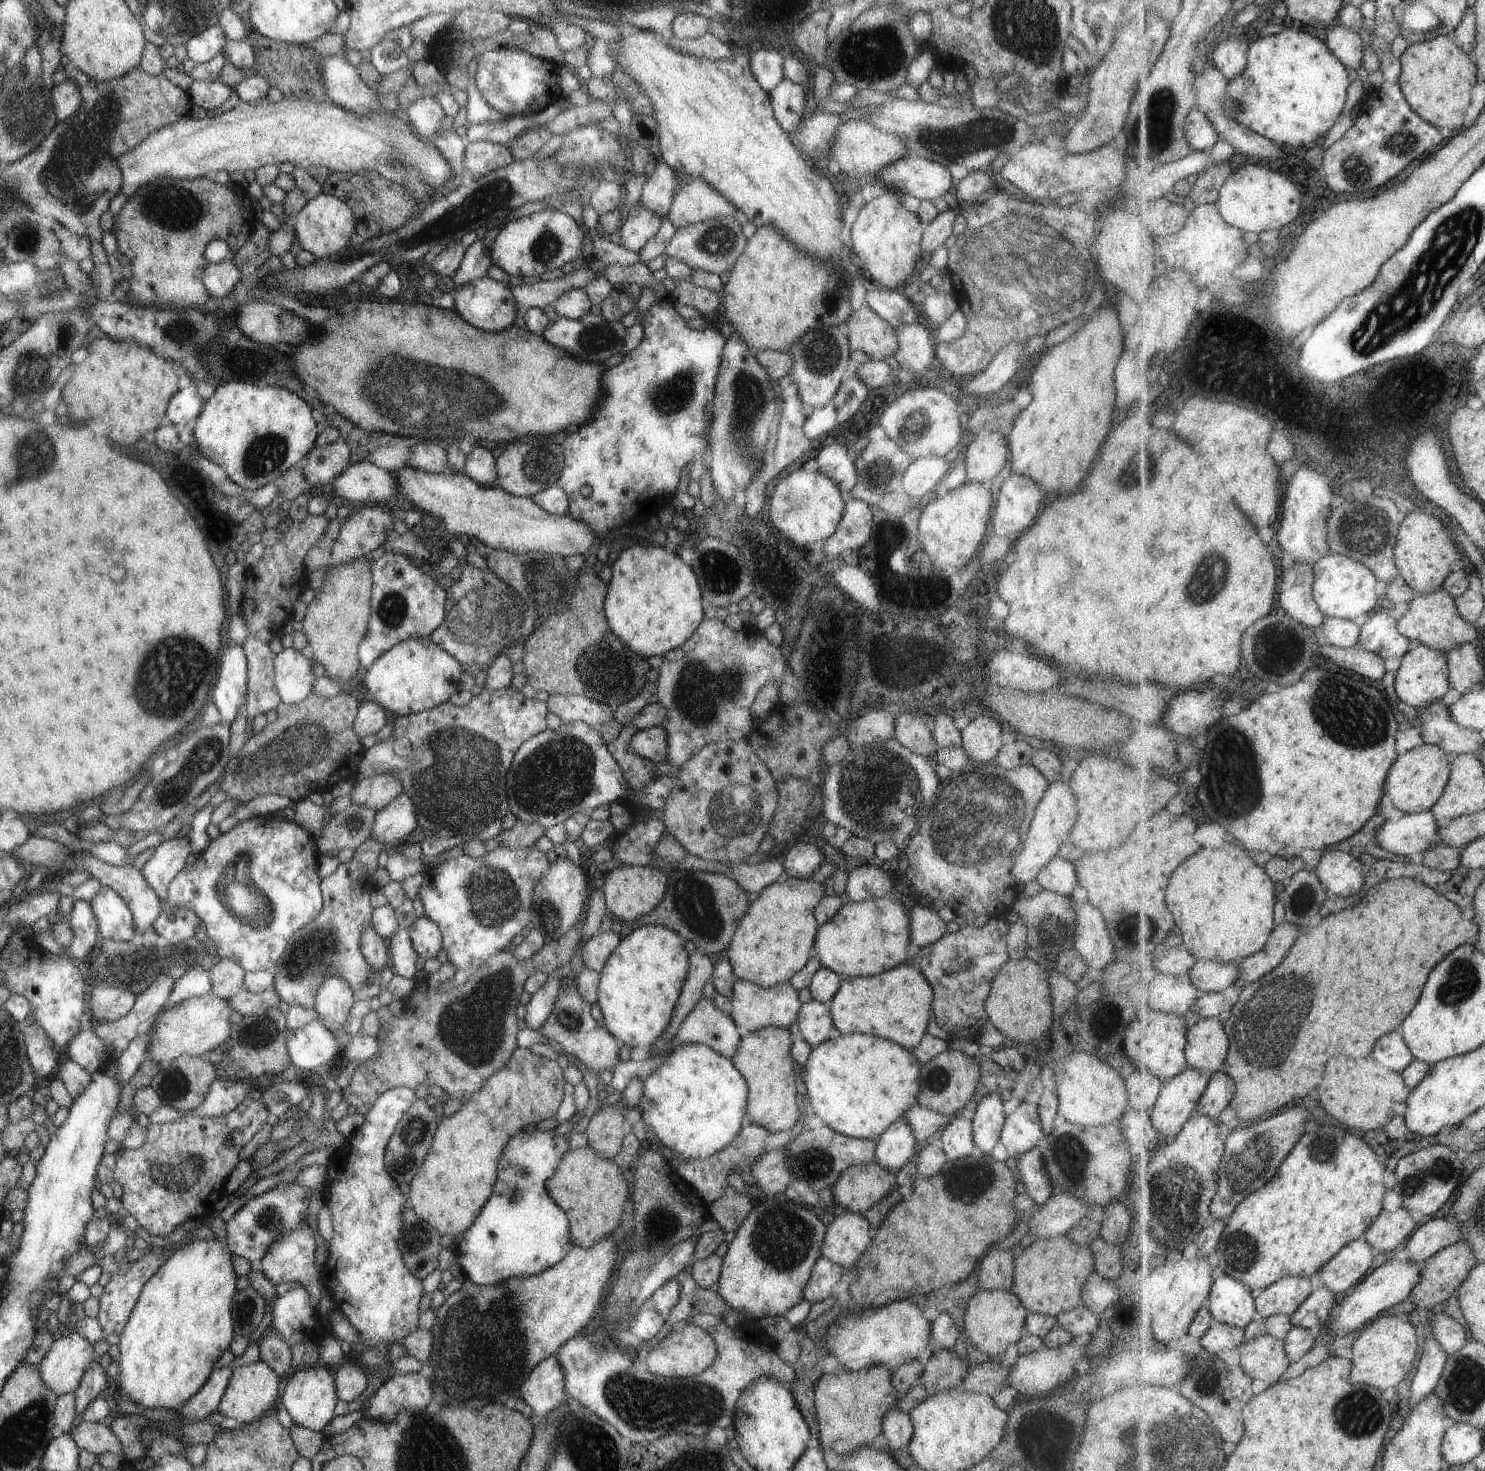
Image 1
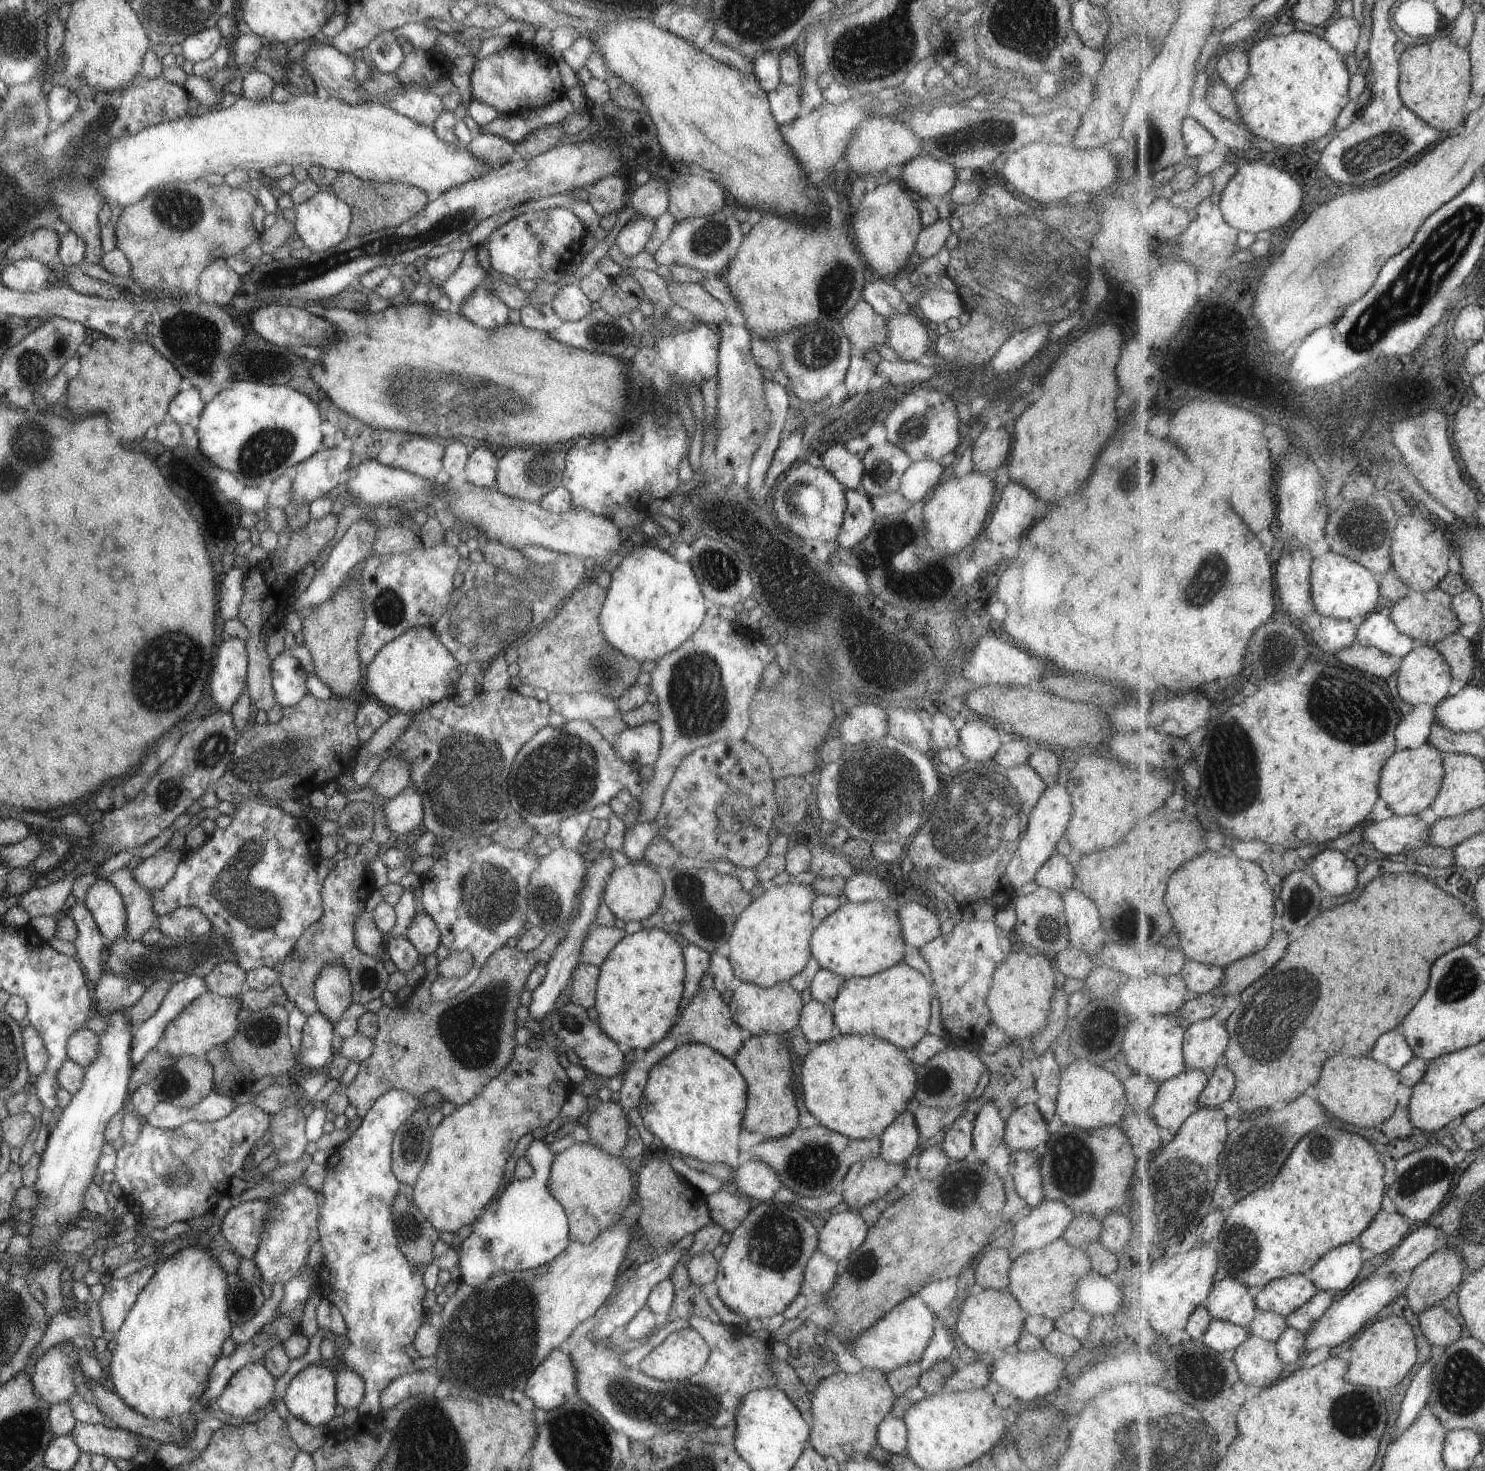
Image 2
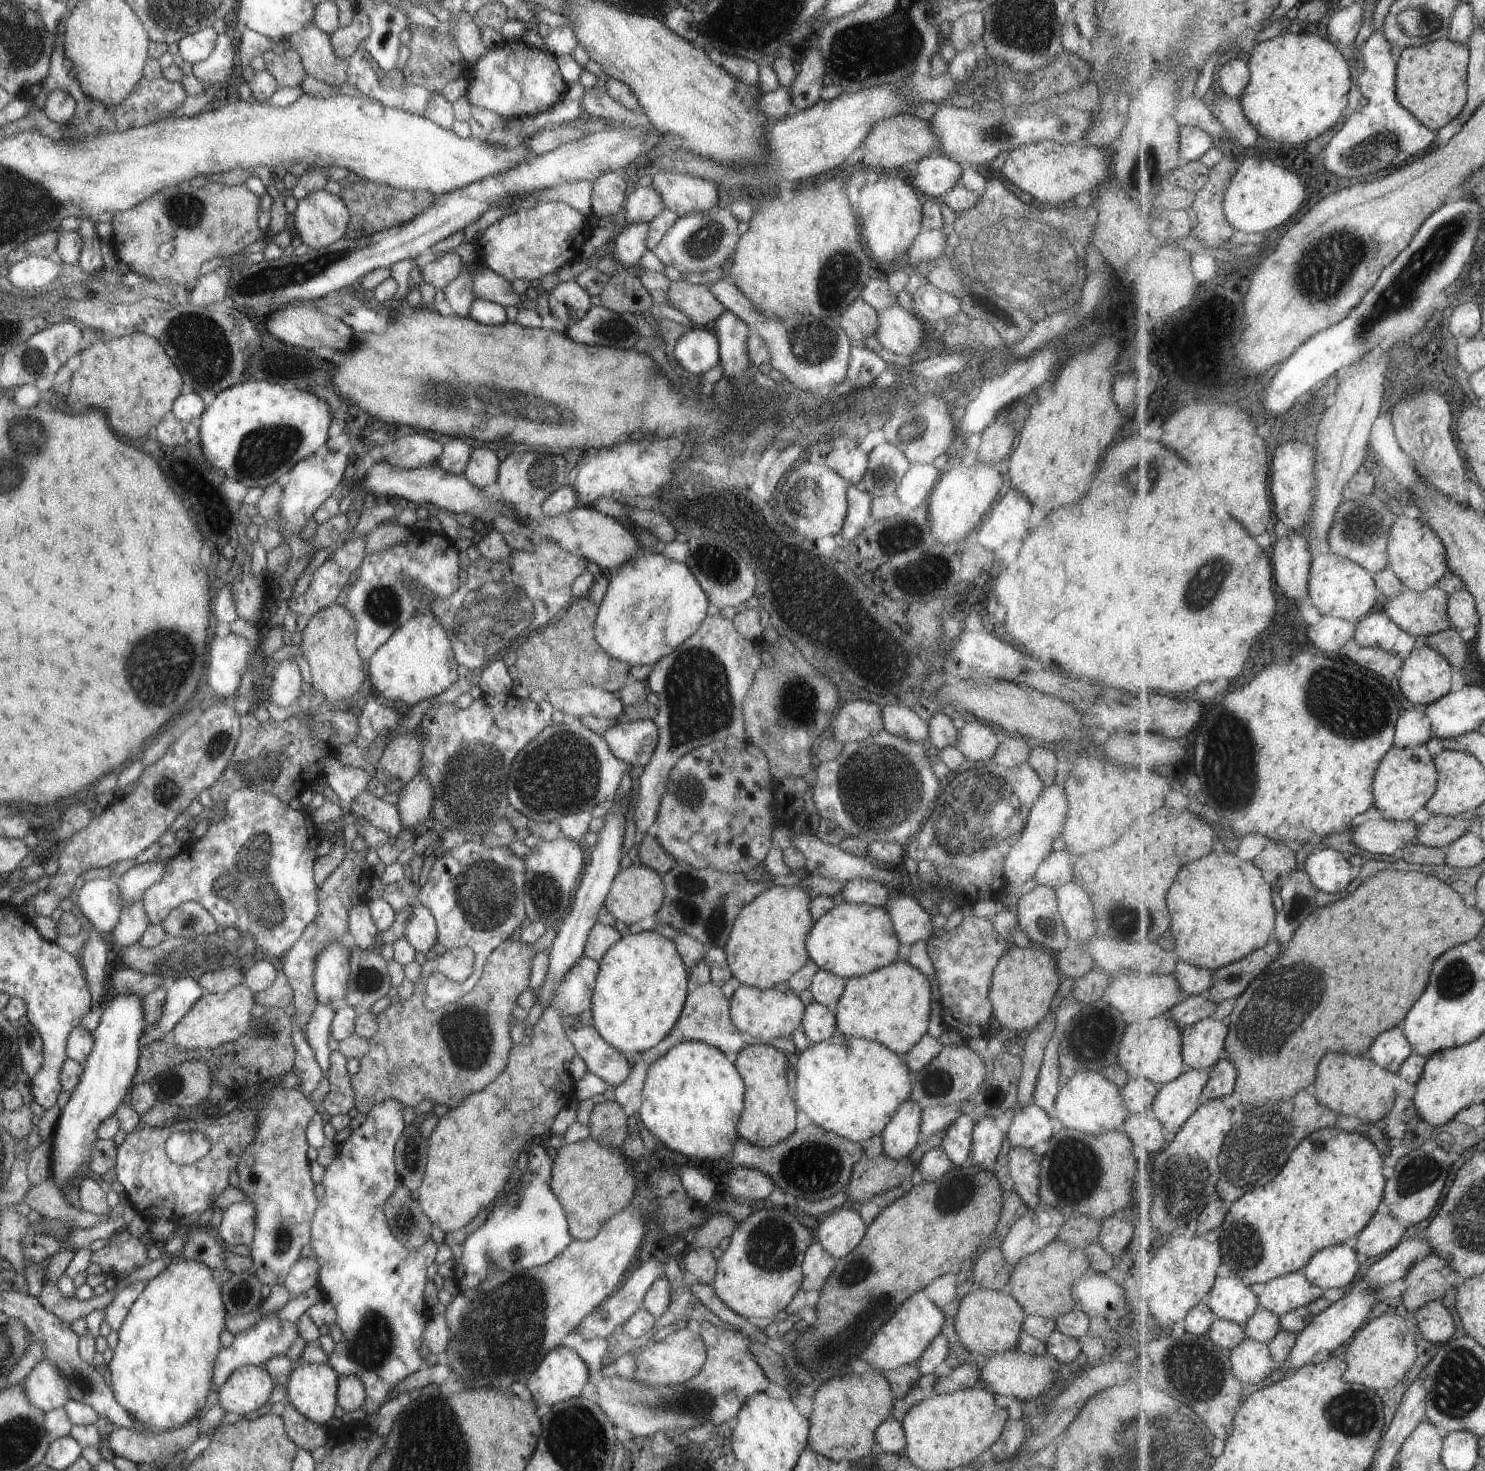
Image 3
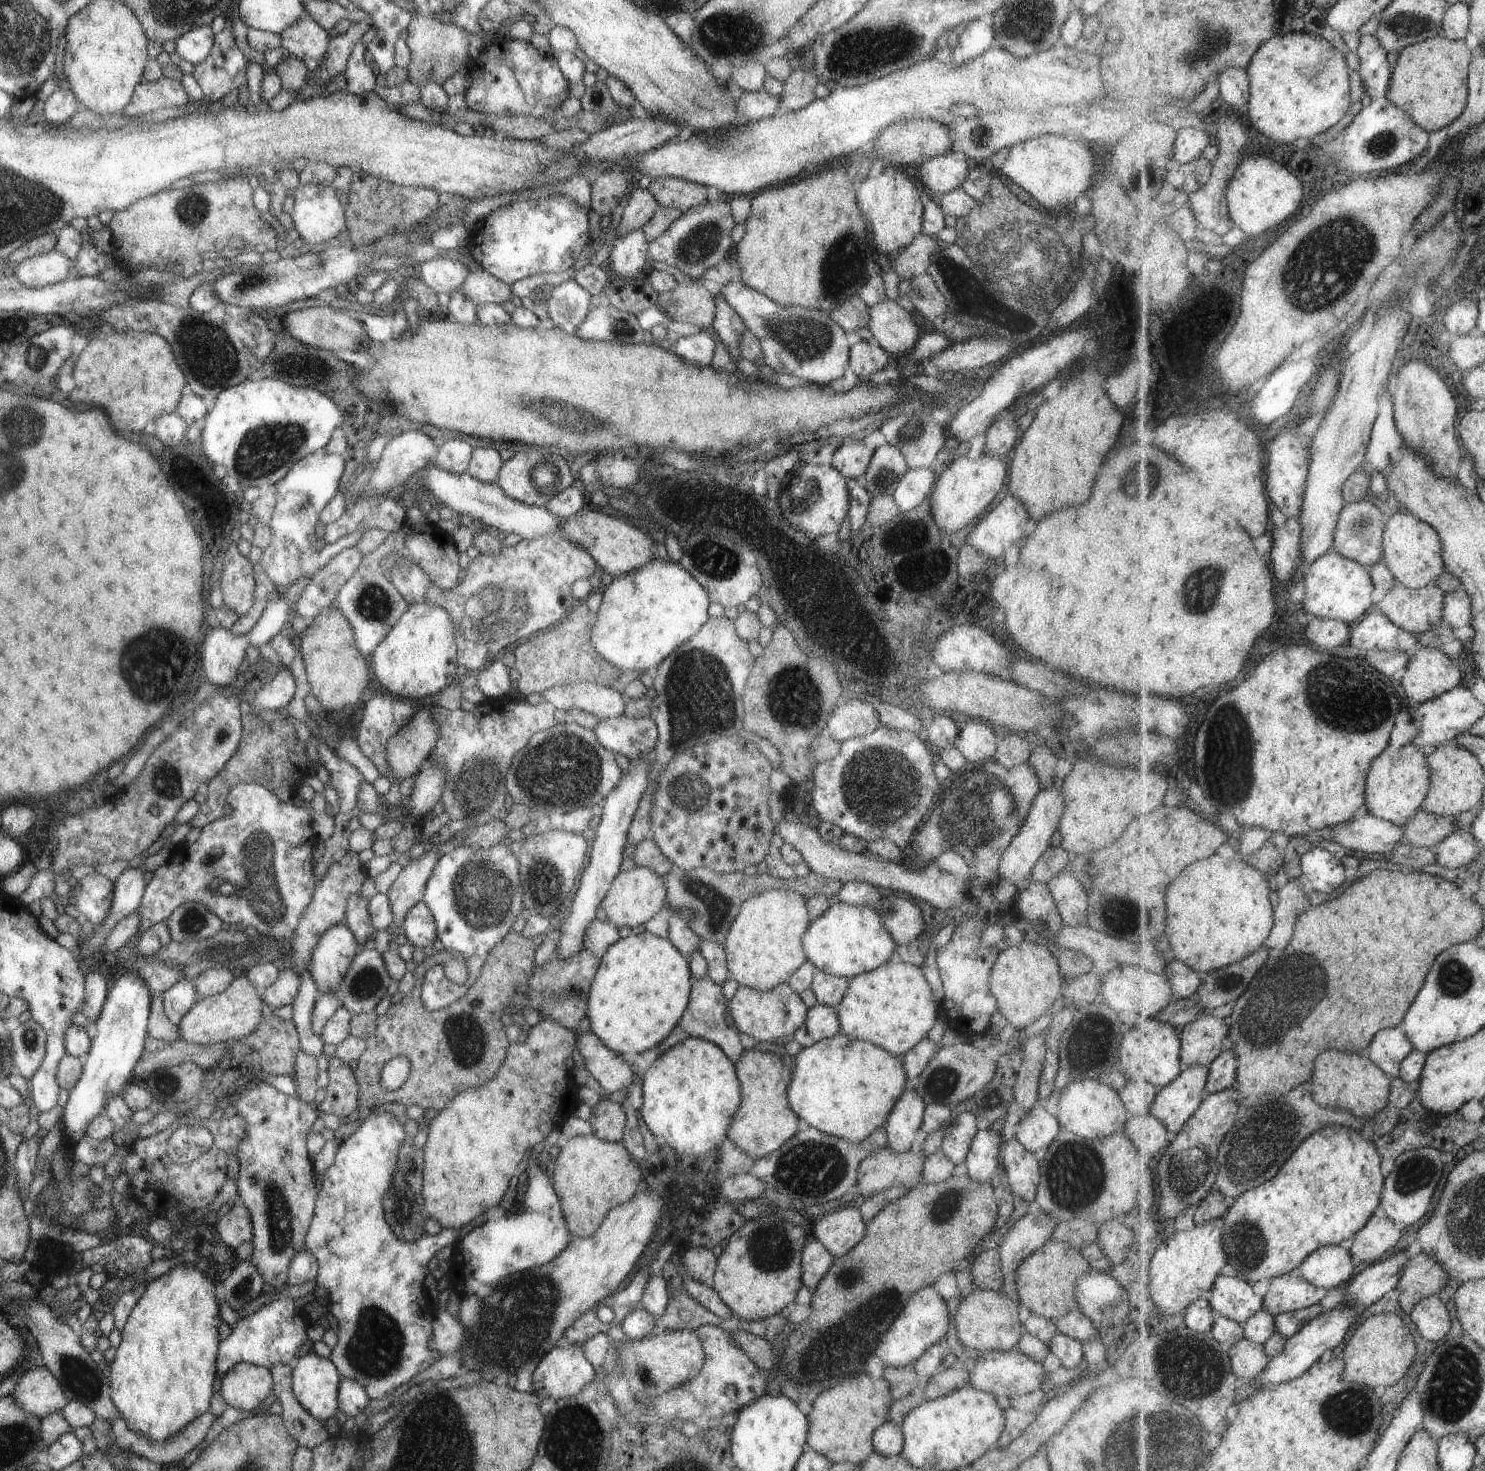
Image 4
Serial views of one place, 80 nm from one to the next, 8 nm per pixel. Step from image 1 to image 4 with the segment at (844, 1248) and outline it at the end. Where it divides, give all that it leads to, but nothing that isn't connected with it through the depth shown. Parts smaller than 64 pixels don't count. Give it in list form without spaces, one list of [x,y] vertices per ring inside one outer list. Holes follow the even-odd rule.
[[[851,1204],[812,1221],[809,1232],[829,1254],[841,1257],[859,1242],[865,1227],[857,1204]]]

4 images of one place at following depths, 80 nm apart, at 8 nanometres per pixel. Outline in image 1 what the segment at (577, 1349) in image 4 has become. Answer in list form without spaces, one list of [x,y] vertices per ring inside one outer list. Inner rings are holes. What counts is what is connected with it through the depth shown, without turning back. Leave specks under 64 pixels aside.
[[[551,1354],[531,1370],[519,1388],[519,1395],[534,1416],[544,1415],[568,1402],[565,1385],[559,1360],[556,1354]]]

